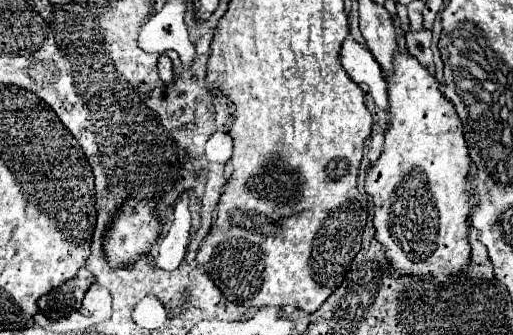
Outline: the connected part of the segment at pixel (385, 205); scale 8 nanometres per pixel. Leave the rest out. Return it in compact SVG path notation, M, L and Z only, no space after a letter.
M397 51L393 71L387 75L387 99L391 125L385 131L385 147L379 159L369 167L365 191L373 197L377 241L387 249L389 261L397 273L413 277L431 277L437 283L451 283L469 261L471 247L467 243L467 219L473 203L469 203L469 153L463 139L461 119L453 103L439 91L437 79L409 51Z

